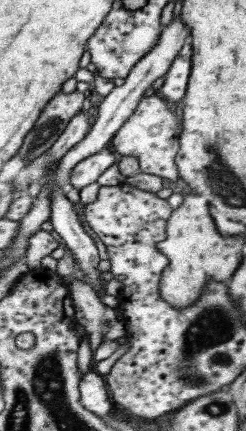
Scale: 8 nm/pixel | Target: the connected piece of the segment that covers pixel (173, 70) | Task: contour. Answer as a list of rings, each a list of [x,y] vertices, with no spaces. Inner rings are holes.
[[[185,43],[173,59],[171,66],[164,74],[165,79],[159,87],[159,92],[164,100],[169,102],[177,102],[181,100],[187,86],[187,79],[190,73],[190,58],[191,58],[191,45]]]

